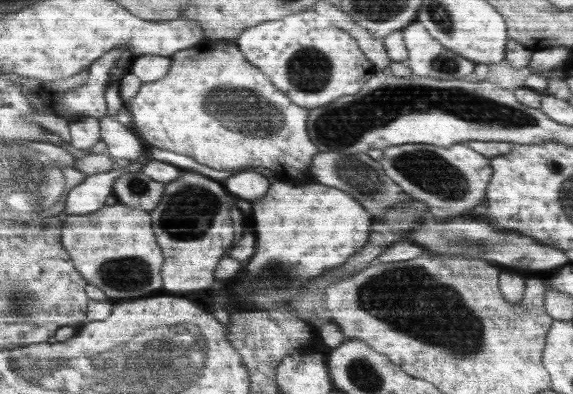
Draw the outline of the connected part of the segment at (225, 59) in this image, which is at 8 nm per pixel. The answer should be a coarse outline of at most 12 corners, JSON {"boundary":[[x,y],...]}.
{"boundary":[[236,45],[170,57],[127,107],[148,145],[310,183],[320,149]]}

